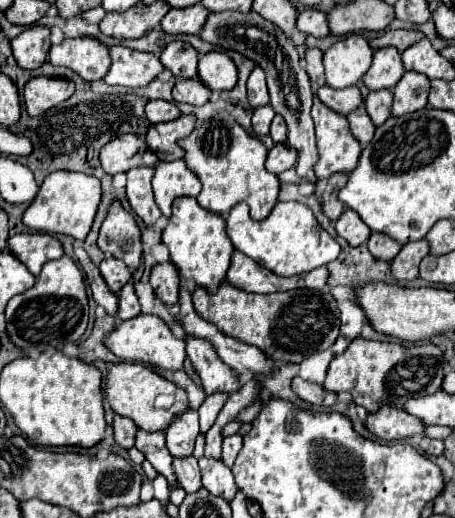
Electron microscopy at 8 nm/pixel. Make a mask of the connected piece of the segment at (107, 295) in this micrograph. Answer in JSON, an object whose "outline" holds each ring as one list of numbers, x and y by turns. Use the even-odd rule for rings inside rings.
{"outline":[[78,248,76,254,78,254,78,260,80,260,80,266,82,266,82,262,84,262,84,272,86,272,88,282,90,282,92,298,96,300,96,304,104,306,110,316,116,316,116,312,118,312,118,294,114,294,114,292,108,290,106,282,104,282,102,276,100,276,100,270,90,262,88,254,86,254,82,248]]}

